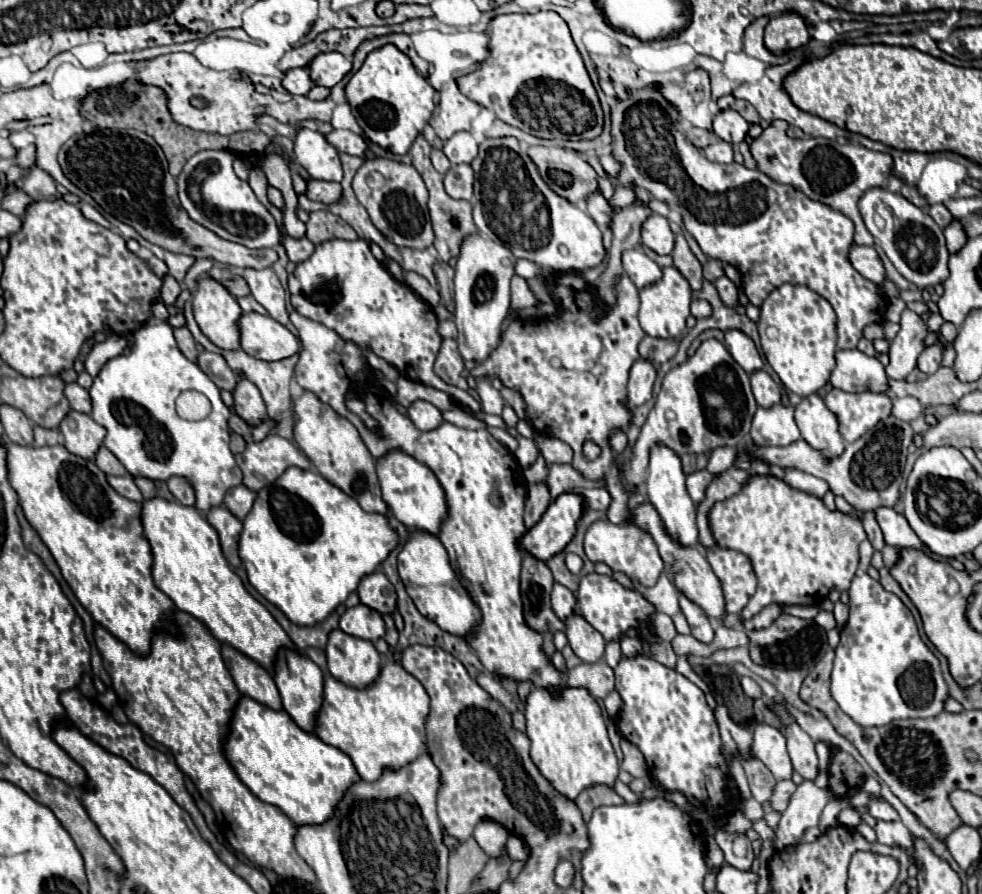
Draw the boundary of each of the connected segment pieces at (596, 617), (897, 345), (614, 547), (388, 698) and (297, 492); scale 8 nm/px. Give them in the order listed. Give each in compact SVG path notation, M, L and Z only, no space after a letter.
M592 572L580 580L580 594L574 612L582 614L604 636L606 642L612 642L612 640L620 640L622 632L626 632L628 628L646 624L646 620L650 620L656 610L640 592L624 588L610 576L600 576Z
M906 308L900 318L900 330L896 338L890 340L890 364L886 366L888 378L904 380L912 372L920 352L924 350L926 336L928 326L922 316Z
M594 522L584 538L584 552L592 562L604 562L608 564L614 572L622 572L632 580L638 580L642 586L654 586L664 570L662 558L658 554L658 548L654 540L640 528L632 524L622 524L616 526L612 522Z
M398 662L384 664L378 678L362 690L346 686L344 682L326 674L322 696L324 698L314 722L314 732L326 744L332 744L348 754L362 780L374 782L380 778L386 766L402 768L428 750L424 722L430 710L430 698L424 686Z
M294 466L286 468L286 472L270 486L256 492L254 506L242 526L238 554L244 562L250 584L298 626L314 626L322 622L348 598L350 592L356 590L362 576L380 568L390 550L398 544L398 536L386 516L364 512L354 498L332 486L316 470Z

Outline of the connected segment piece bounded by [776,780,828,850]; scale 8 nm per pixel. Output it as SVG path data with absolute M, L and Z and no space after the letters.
M804 780L802 784L798 784L788 808L780 818L776 830L776 848L786 850L796 846L806 828L818 826L826 802L828 790L818 788L812 780Z

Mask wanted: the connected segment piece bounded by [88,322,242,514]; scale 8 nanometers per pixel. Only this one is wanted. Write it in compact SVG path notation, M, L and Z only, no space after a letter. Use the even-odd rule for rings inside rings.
M148 322L144 324L144 328L132 332L132 340L134 340L132 348L126 354L108 360L104 368L98 372L98 376L94 378L94 384L88 390L92 398L90 416L108 430L104 438L104 446L126 466L126 470L132 476L146 476L150 480L168 480L170 476L188 478L196 490L196 508L202 514L206 514L210 508L222 506L224 494L242 482L242 472L234 460L234 454L228 448L230 410L222 402L218 386L178 350L170 324ZM184 390L202 392L210 400L212 412L208 418L200 422L188 422L176 414L174 402L178 394Z

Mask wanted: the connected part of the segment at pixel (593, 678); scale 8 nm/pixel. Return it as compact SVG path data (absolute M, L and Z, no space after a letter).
M598 660L596 664L582 662L566 672L566 684L584 686L592 692L594 698L604 698L614 690L614 672L606 664L606 660Z

